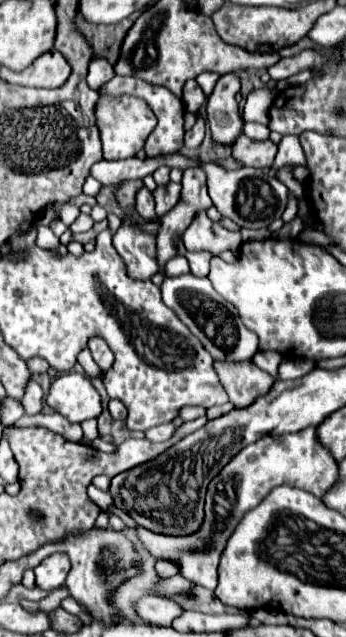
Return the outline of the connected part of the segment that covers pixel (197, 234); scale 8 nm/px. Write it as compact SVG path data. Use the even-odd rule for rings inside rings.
M200 212L194 222L184 232L184 246L188 252L210 252L212 256L218 256L226 250L236 252L242 238L240 232L230 232L222 228L220 224L212 222L206 212Z

